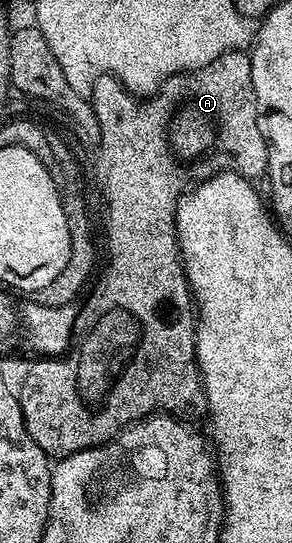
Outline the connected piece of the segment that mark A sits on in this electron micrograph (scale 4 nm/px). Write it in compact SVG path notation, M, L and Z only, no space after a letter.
M232 51L221 55L213 63L207 64L205 67L194 71L188 71L185 73L175 73L171 77L168 77L163 82L163 86L160 87L155 94L151 97L144 97L142 99L126 92L123 88L123 84L118 81L116 77L112 77L111 74L106 73L101 77L96 77L94 84L91 85L91 92L89 94L89 100L91 106L95 109L97 115L97 123L101 127L101 143L97 147L97 154L99 153L99 169L103 172L103 193L107 196L107 249L111 252L111 258L107 261L107 266L103 269L103 274L99 277L99 282L90 286L89 292L91 294L87 297L87 302L82 302L79 305L79 314L75 320L75 326L71 332L71 346L67 349L66 353L62 357L48 357L46 359L35 359L30 363L31 366L27 369L27 374L23 377L23 386L18 386L17 396L19 399L19 406L23 412L23 422L25 427L29 431L29 435L33 435L33 439L37 443L37 447L41 447L46 451L48 458L62 459L68 457L70 453L76 453L77 451L85 451L91 449L94 445L103 445L107 441L112 441L115 437L118 437L128 425L134 425L136 421L141 421L145 417L152 415L170 415L180 419L191 419L187 417L199 417L202 418L207 411L207 400L205 399L205 391L203 390L203 378L199 375L199 367L195 363L195 322L197 320L196 314L193 312L193 298L191 296L191 285L187 282L187 276L183 274L183 263L179 256L179 241L175 238L175 212L177 211L177 203L180 197L183 196L185 190L192 184L192 182L198 183L201 181L208 181L216 173L225 173L228 171L234 171L242 175L242 177L248 179L256 179L255 177L264 176L267 173L267 140L263 138L263 132L259 126L259 112L257 111L257 95L253 91L253 79L251 78L251 58L246 52Z

